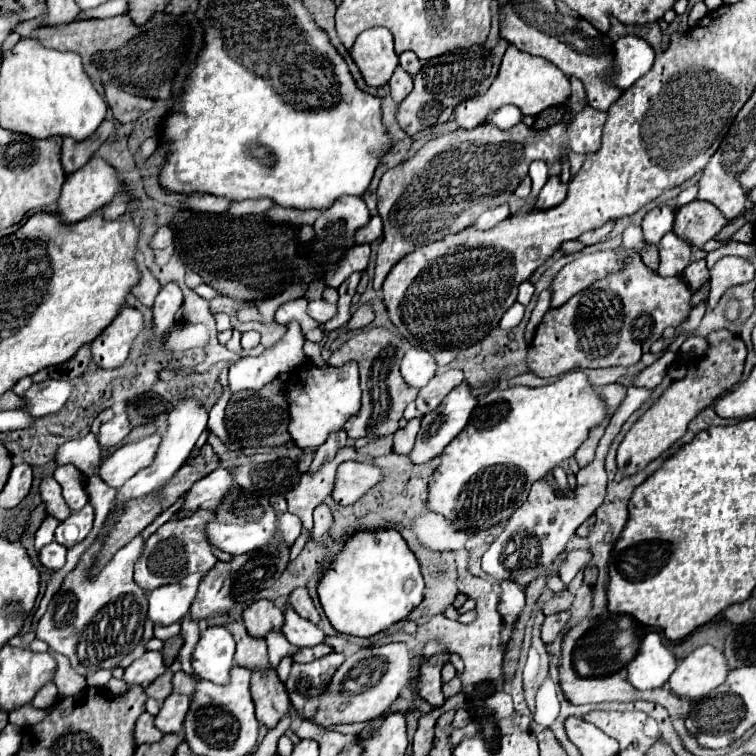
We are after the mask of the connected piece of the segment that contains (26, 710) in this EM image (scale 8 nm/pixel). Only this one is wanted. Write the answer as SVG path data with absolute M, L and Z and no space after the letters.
M23 704L23 706L17 706L9 712L9 722L19 724L19 726L37 724L39 720L45 718L45 714L47 714L47 710L37 710L37 708L31 708L29 704Z

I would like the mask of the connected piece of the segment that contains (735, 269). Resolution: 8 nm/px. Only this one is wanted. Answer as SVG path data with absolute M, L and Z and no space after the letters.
M723 256L713 268L711 268L711 292L709 292L709 308L715 308L719 298L729 290L731 286L743 284L753 280L755 266L741 256Z

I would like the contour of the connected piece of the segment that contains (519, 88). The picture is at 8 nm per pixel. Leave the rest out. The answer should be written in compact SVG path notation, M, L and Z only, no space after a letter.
M509 46L501 60L501 66L499 66L499 72L497 72L493 84L483 94L477 94L477 96L461 102L455 110L455 120L461 128L473 128L479 124L479 120L485 120L487 114L495 112L501 106L507 106L507 104L515 104L523 112L523 116L537 116L551 106L563 106L569 100L569 96L571 96L569 78L561 70L557 70L545 58L517 52L515 46Z

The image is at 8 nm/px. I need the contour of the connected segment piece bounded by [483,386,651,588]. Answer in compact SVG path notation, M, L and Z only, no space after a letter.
M629 386L627 398L619 406L619 410L613 414L609 426L605 428L603 438L597 444L595 460L591 460L587 466L579 468L577 486L573 490L573 496L561 494L545 478L541 478L541 480L537 480L537 484L533 484L525 504L517 512L513 512L513 516L505 524L505 530L495 538L495 542L483 554L483 570L489 576L493 576L495 580L505 580L505 578L513 580L513 582L517 582L517 584L521 584L525 588L539 574L545 574L549 570L549 566L563 552L563 548L571 540L571 536L575 536L575 530L599 508L601 500L605 498L605 488L607 488L605 456L609 452L609 446L615 440L615 436L621 432L621 426L627 422L627 418L649 396L651 396L651 390Z

